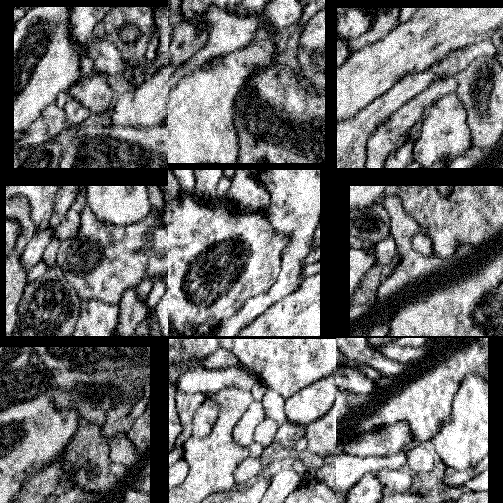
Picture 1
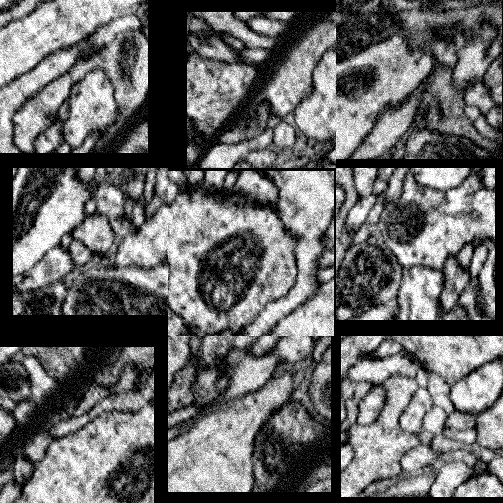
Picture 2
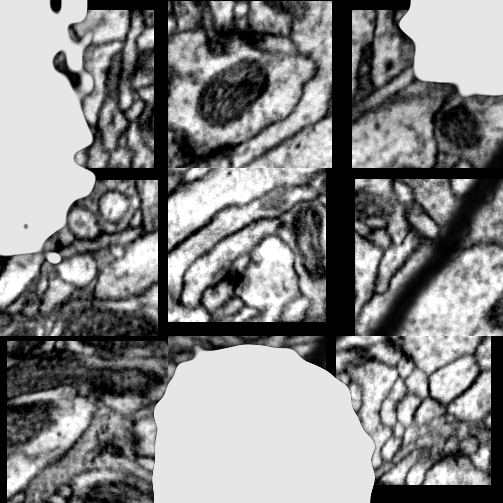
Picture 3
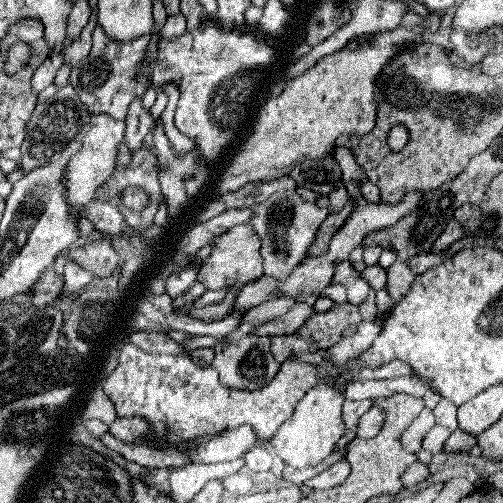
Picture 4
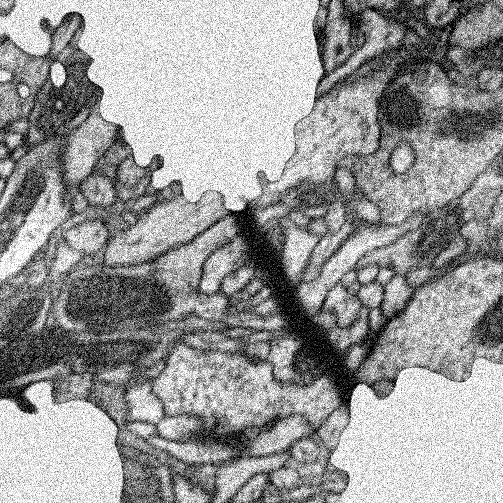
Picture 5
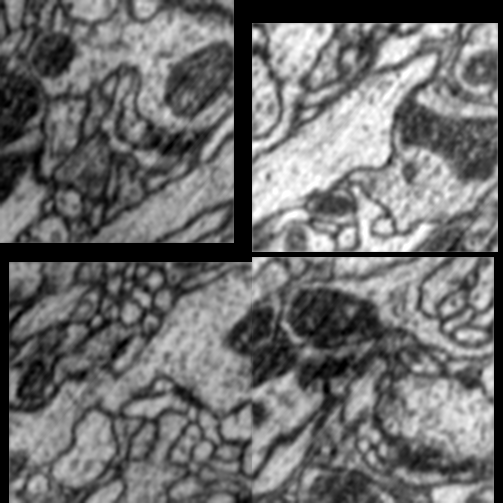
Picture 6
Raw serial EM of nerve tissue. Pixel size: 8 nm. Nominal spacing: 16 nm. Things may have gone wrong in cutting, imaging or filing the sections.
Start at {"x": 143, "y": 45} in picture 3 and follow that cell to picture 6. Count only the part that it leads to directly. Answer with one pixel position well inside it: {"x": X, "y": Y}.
{"x": 144, "y": 9}

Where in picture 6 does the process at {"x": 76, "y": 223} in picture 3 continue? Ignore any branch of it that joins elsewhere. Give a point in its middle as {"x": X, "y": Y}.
{"x": 69, "y": 204}

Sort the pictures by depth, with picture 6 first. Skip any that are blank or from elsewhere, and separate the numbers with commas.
6, 2, 1, 4, 5, 3

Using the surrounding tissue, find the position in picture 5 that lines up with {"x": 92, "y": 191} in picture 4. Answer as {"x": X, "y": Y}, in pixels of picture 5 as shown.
{"x": 92, "y": 165}

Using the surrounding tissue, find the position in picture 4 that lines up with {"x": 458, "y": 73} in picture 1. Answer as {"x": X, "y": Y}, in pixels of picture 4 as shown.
{"x": 255, "y": 205}

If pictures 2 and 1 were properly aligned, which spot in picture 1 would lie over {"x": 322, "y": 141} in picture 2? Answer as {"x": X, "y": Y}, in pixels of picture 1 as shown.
{"x": 462, "y": 471}

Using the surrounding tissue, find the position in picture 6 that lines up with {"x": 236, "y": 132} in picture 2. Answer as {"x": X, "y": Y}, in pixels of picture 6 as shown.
{"x": 471, "y": 472}

